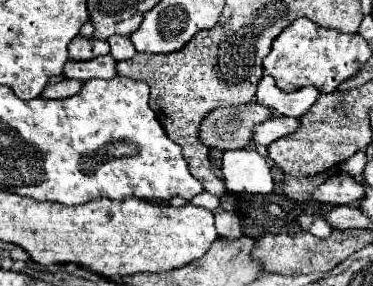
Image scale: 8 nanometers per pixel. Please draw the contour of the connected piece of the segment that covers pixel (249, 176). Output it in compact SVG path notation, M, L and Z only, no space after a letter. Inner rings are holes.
M251 149L223 153L223 181L231 193L271 193L273 177L265 157Z

